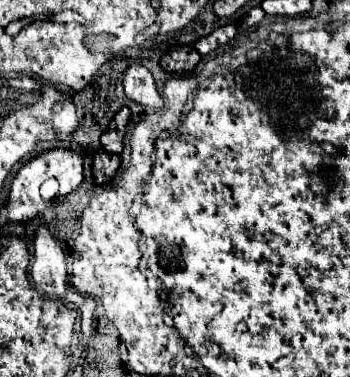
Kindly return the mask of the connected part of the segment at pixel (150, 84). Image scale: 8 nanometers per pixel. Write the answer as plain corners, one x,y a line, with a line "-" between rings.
138,63
130,65
124,71
122,85
124,85
124,93
128,99
150,109
162,109
162,97
156,91
152,73
144,65
138,65

